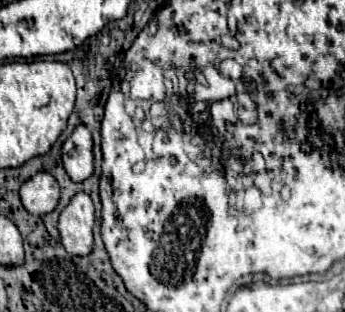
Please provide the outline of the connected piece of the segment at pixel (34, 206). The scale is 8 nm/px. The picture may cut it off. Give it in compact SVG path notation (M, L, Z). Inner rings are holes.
M42 171L30 177L22 187L20 187L20 199L22 205L28 213L32 215L48 215L56 209L60 201L60 187L54 183L56 179Z

